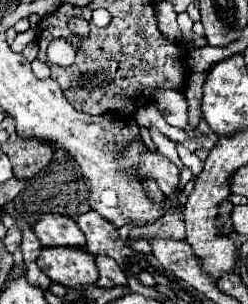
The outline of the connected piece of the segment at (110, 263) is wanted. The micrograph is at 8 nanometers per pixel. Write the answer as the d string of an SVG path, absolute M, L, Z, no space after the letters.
M96 256L96 264L98 264L98 270L100 270L98 286L102 286L102 288L128 286L128 280L126 280L126 276L122 274L122 270L118 268L116 260L106 258L106 256Z

